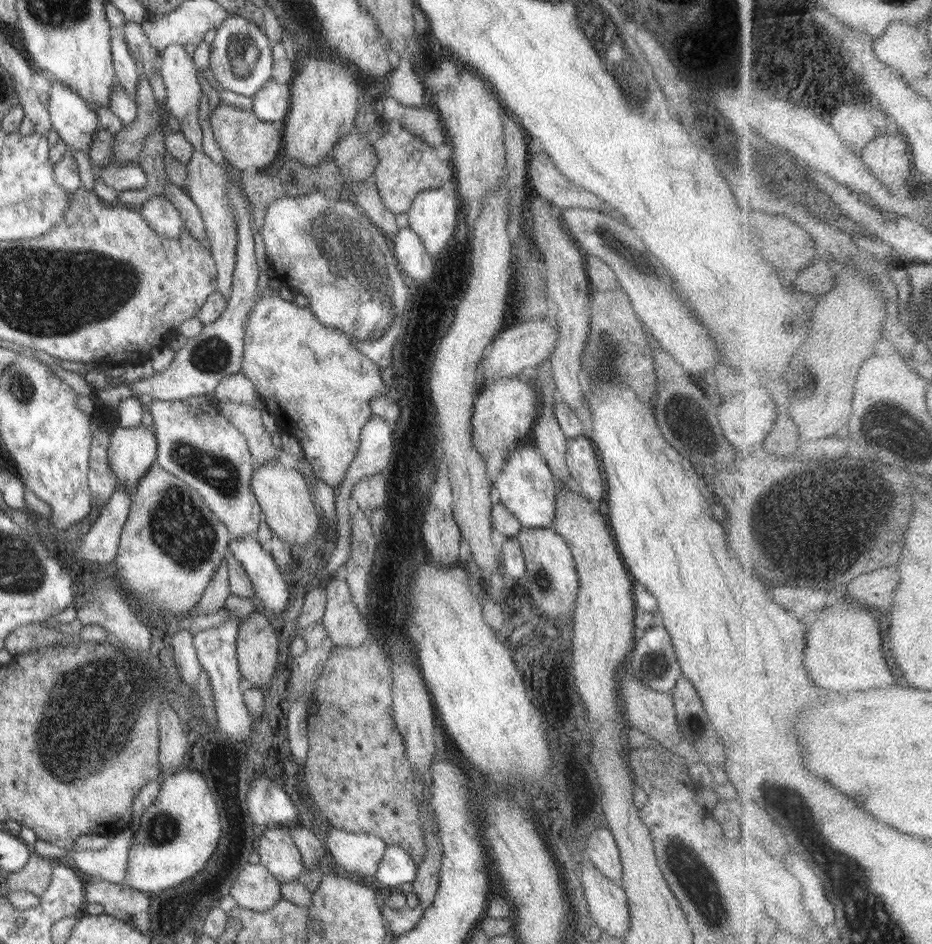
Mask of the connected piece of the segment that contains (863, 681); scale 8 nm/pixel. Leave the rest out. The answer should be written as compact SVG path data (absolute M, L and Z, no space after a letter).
M860 606L848 610L830 608L820 614L810 630L810 654L806 666L810 666L810 672L820 686L838 692L862 692L898 684L884 653L882 626L870 610L862 610Z

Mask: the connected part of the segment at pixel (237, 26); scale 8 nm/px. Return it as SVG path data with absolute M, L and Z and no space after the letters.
M232 13L220 23L212 45L209 47L209 68L214 78L226 91L253 97L272 77L272 45L263 27Z

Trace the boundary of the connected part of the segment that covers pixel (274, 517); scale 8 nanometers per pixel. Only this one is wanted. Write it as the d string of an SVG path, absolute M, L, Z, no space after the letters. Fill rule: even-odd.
M280 460L255 466L250 482L251 492L263 510L265 523L286 543L306 546L320 532L318 508L315 506L309 484L298 469L284 468Z

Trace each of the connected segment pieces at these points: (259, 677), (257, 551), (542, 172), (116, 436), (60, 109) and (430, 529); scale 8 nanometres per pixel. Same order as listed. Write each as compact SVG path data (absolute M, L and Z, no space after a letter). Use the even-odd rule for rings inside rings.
M258 612L240 622L237 638L239 673L254 687L267 687L278 665L279 632Z
M250 536L234 538L227 548L247 572L256 598L260 598L266 610L278 616L290 598L289 574L283 573L274 558L262 548L262 544Z
M536 149L536 154L532 154L532 158L528 160L527 158L527 170L528 178L530 178L530 184L534 186L536 194L542 198L553 203L555 206L558 206L562 209L566 208L584 208L588 210L600 211L602 206L605 206L604 201L594 193L574 184L566 175L562 174L554 161L550 159L550 155L546 152L538 152Z
M144 423L136 428L116 427L111 432L108 455L119 487L133 492L146 471L156 463L155 428Z
M53 79L47 110L53 129L70 150L88 152L92 135L100 128L88 102L61 81Z
M431 507L426 516L426 522L422 524L422 534L425 540L426 550L428 550L428 554L432 557L432 561L445 567L456 565L459 560L460 544L464 542L464 540L453 515Z

